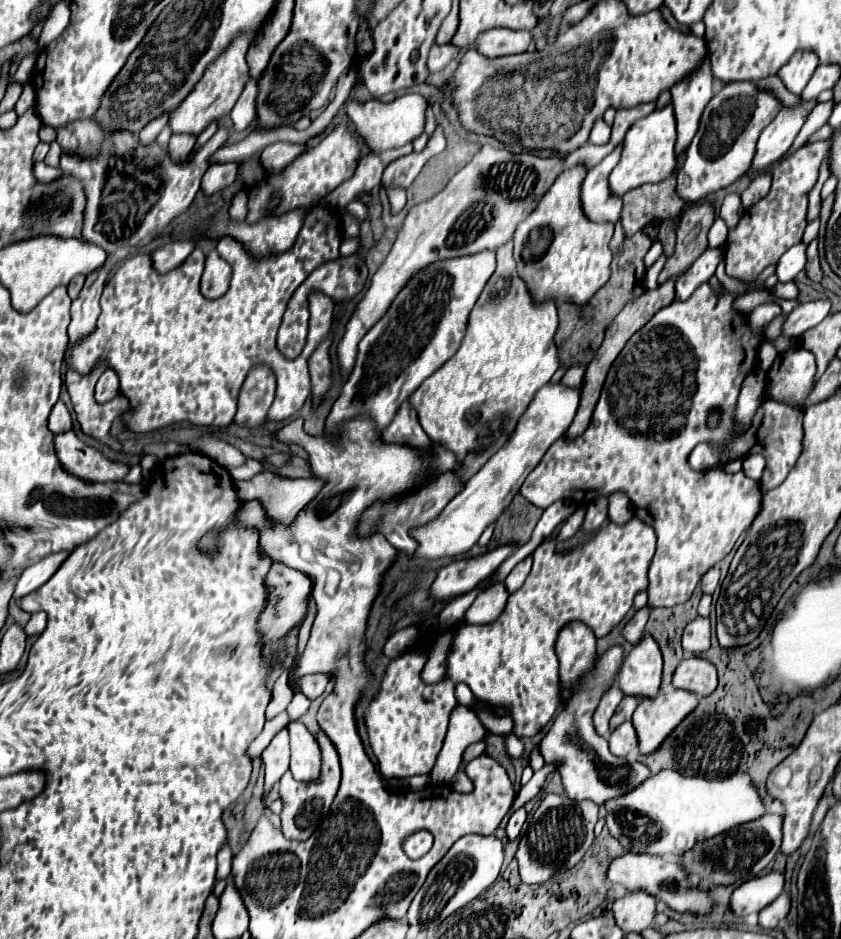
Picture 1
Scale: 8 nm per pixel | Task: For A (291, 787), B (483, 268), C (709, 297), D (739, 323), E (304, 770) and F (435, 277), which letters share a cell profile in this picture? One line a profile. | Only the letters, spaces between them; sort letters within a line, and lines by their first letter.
A
B F
C D
E

